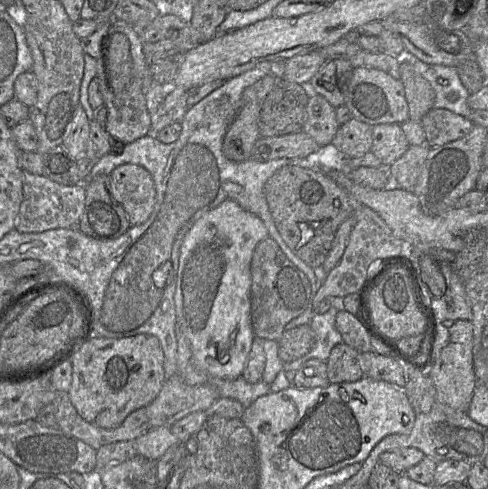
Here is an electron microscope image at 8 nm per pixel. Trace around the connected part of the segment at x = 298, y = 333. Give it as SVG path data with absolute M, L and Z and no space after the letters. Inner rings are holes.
M309 324L284 330L278 342L278 356L283 363L293 362L306 355L315 343L315 334Z

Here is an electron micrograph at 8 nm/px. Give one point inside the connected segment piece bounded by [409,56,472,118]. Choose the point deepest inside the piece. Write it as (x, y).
(450, 93)

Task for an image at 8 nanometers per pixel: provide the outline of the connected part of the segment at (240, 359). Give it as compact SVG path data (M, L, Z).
M227 199L198 219L183 239L174 294L176 321L189 342L194 361L210 378L232 380L242 375L255 337L251 323L251 261L257 244L267 237L268 229L258 216Z

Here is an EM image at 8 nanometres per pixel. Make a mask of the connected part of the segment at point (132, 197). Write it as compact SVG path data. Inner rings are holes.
M123 164L110 174L111 185L123 205L131 226L143 224L155 204L156 189L151 174L137 164Z

